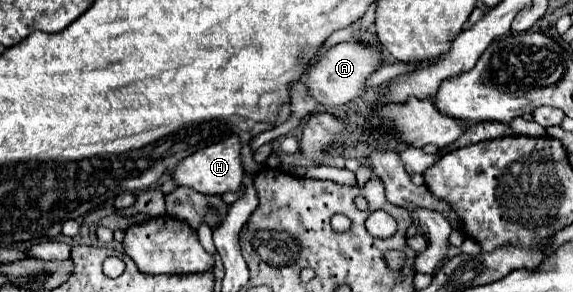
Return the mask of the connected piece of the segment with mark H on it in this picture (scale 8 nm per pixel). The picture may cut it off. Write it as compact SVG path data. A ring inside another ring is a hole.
M234 134L222 142L210 144L202 148L200 152L194 152L178 162L178 166L172 172L172 180L178 186L194 188L202 194L224 194L224 192L236 192L242 184L244 168L240 162L240 138Z

